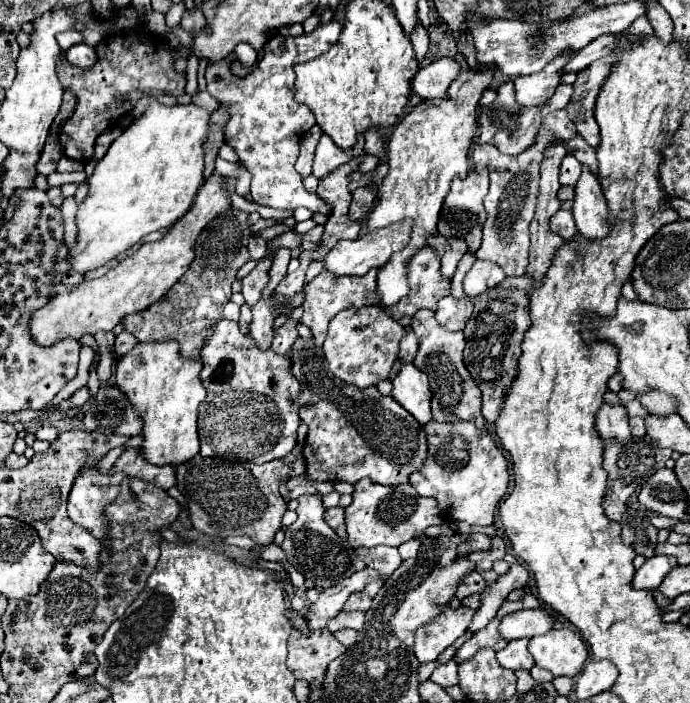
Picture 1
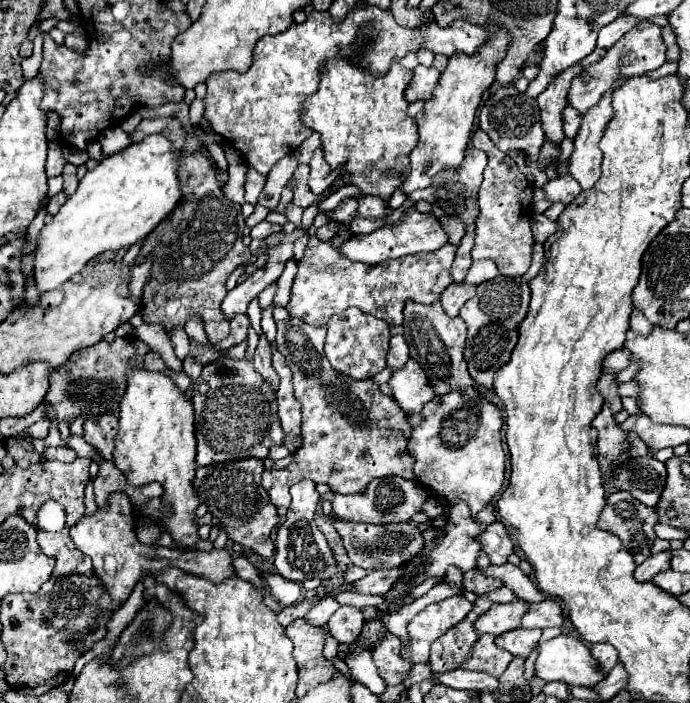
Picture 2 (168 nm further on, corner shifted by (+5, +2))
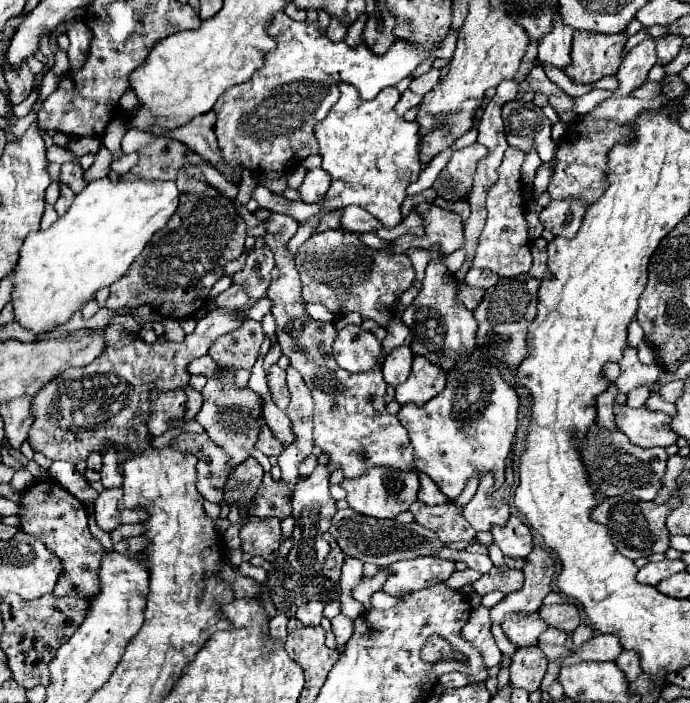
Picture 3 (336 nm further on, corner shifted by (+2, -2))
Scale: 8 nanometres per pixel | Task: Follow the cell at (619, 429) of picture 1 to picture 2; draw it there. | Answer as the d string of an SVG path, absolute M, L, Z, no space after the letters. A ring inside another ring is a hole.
M601 375L599 383L597 383L597 391L603 395L605 403L609 405L611 413L617 415L623 407L621 407L621 397L617 395L617 383L615 383L615 375Z

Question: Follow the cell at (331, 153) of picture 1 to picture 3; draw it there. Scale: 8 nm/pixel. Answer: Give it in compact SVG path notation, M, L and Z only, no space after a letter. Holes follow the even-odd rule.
M312 169L306 173L304 183L300 185L300 199L304 203L318 203L330 189L330 177L324 169Z

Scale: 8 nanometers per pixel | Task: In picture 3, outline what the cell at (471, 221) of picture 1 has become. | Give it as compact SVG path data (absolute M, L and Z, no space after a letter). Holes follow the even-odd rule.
M472 143L460 151L454 151L448 165L440 171L434 189L444 199L464 199L472 189L478 159L486 157L486 147Z

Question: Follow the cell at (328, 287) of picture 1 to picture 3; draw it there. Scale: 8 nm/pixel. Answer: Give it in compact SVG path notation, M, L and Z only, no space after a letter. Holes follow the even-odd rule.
M330 229L314 233L296 255L298 273L302 279L302 297L308 303L322 303L336 317L360 313L364 319L374 319L386 327L395 316L399 297L412 285L414 267L408 255L390 255L384 249L374 249L360 241L358 233Z

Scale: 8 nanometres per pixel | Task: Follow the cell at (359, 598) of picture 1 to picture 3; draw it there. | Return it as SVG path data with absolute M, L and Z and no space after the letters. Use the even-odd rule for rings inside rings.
M418 557L412 561L398 561L396 565L390 565L390 575L384 591L398 597L402 593L448 581L454 571L456 561L446 561L442 557Z

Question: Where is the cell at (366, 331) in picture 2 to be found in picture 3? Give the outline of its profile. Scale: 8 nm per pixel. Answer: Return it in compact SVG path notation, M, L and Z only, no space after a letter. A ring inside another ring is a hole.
M348 325L338 331L334 341L334 359L338 365L350 373L368 371L376 365L382 353L380 341L358 325Z

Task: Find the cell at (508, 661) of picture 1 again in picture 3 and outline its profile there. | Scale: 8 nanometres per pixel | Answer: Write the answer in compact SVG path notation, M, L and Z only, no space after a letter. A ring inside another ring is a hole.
M538 611L536 613L512 613L512 617L506 617L502 621L504 635L518 647L530 647L546 627L548 625L544 625Z

